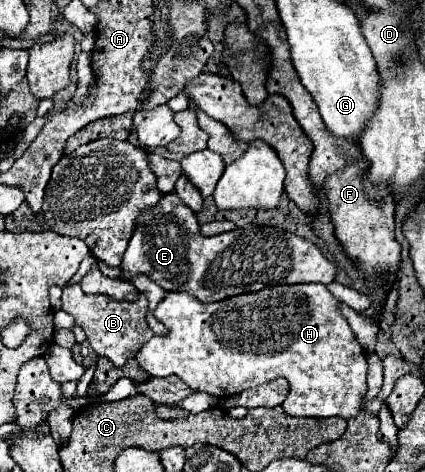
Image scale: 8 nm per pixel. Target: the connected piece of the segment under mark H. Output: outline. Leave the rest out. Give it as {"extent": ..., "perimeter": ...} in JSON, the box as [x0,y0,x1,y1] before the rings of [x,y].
{"extent":[135,283,385,421],"perimeter":[[[307,283],[307,285],[273,285],[273,287],[265,287],[257,293],[245,293],[245,295],[235,295],[223,301],[215,301],[215,303],[201,303],[195,297],[187,295],[187,293],[167,293],[165,301],[161,301],[157,305],[155,317],[167,327],[167,337],[161,335],[153,335],[135,355],[137,363],[141,365],[141,369],[145,369],[151,377],[169,377],[169,375],[177,375],[185,385],[189,385],[189,389],[193,393],[209,393],[213,397],[231,397],[233,393],[239,393],[243,389],[249,387],[257,387],[263,383],[269,383],[277,377],[285,377],[289,381],[289,395],[283,403],[283,411],[291,417],[343,417],[345,421],[357,417],[359,413],[365,415],[379,415],[379,411],[383,409],[385,401],[379,401],[377,397],[367,399],[367,361],[365,361],[365,351],[363,347],[357,343],[357,339],[351,333],[349,323],[345,321],[345,317],[339,313],[337,309],[339,299],[335,299],[325,285],[321,283]]]}

